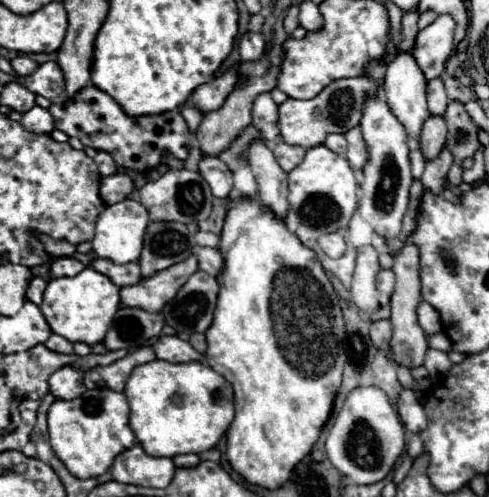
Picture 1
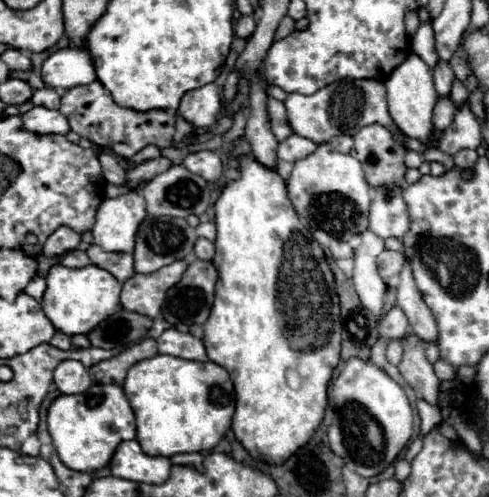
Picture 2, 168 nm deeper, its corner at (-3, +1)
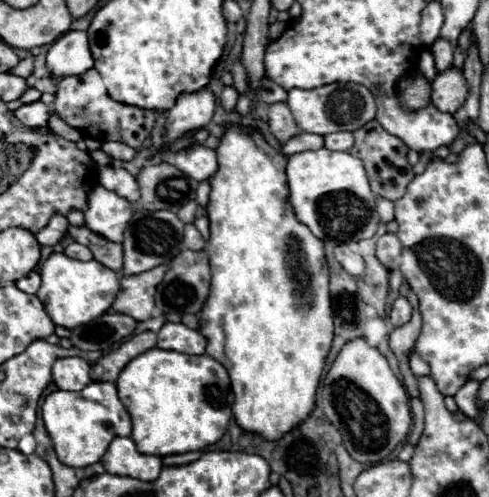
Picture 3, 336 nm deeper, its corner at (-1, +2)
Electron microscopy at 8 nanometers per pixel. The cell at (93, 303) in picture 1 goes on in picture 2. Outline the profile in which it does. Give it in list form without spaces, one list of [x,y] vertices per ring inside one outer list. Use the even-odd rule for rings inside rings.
[[[56,264],[50,268],[46,278],[46,292],[42,298],[42,308],[48,320],[54,324],[56,330],[74,336],[74,334],[88,334],[102,318],[114,314],[120,304],[120,290],[122,284],[100,266],[86,266],[86,268],[66,268]]]

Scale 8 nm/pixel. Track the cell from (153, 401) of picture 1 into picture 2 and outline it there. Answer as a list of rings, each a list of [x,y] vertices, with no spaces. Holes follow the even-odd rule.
[[[156,354],[134,364],[124,392],[136,414],[136,440],[144,454],[174,456],[210,452],[228,432],[234,414],[234,386],[228,372],[214,362],[194,362]]]

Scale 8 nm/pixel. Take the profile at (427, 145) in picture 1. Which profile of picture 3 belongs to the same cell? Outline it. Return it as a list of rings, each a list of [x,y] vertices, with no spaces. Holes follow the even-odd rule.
[[[446,69],[438,73],[432,81],[432,103],[444,113],[456,113],[468,97],[468,87],[464,85],[464,75],[458,69]]]

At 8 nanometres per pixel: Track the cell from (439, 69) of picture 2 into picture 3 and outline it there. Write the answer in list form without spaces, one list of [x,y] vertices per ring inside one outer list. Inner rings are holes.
[[[438,39],[432,47],[430,47],[430,51],[432,51],[432,55],[434,55],[434,63],[436,63],[436,71],[444,71],[444,69],[448,69],[450,65],[452,65],[452,45],[448,43],[448,41],[444,41],[444,39]]]

